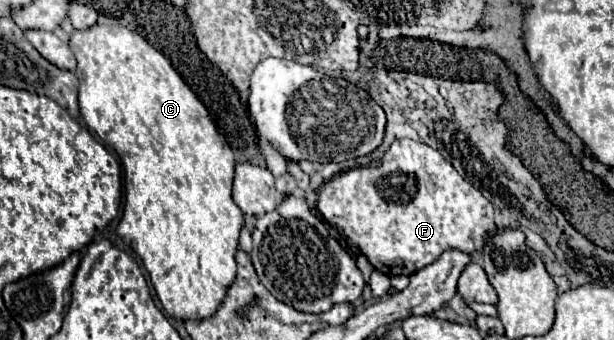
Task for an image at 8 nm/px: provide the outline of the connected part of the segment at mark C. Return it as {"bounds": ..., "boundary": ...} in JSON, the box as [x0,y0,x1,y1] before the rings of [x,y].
{"bounds":[69,24,243,318],"boundary":[[[95,24],[87,30],[73,30],[69,46],[77,58],[81,116],[87,128],[117,152],[125,170],[125,208],[117,234],[143,260],[163,308],[173,318],[207,318],[221,304],[237,272],[235,250],[243,212],[231,200],[233,150],[215,128],[203,102],[141,34],[125,26]]]}

